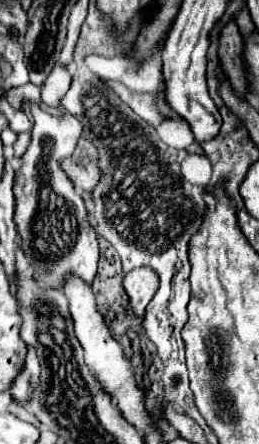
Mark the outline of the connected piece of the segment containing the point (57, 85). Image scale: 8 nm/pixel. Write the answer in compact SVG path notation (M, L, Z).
M57 64L53 68L53 72L49 74L49 78L45 80L43 84L43 90L41 90L41 98L53 106L53 108L59 108L61 106L61 98L65 96L65 92L69 90L71 86L71 76L67 72L67 68L63 68L61 64Z

